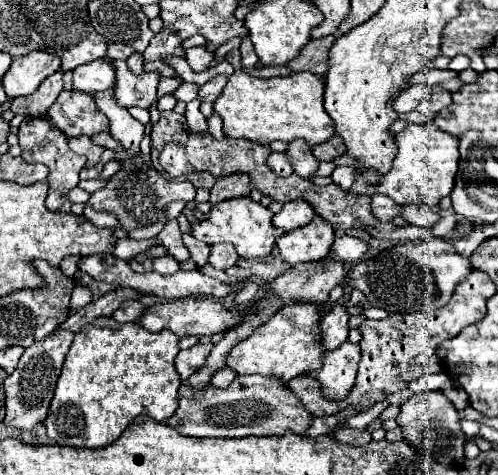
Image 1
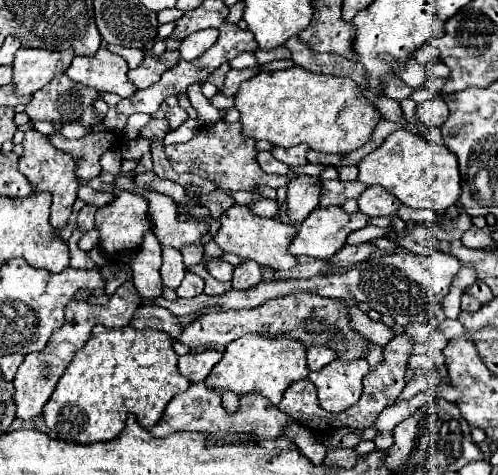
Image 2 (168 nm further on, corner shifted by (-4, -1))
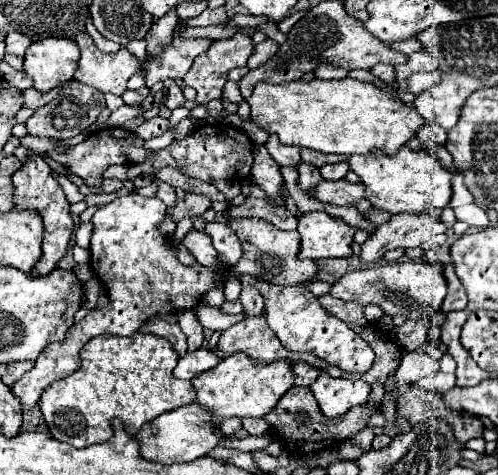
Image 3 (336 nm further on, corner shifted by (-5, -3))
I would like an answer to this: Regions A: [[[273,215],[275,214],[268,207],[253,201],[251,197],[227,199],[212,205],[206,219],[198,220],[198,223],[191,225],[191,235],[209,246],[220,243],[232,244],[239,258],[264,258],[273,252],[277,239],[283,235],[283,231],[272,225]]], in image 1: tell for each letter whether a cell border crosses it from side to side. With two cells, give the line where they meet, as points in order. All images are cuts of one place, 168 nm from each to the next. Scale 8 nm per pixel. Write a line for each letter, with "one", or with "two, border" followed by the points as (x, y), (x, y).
A: one

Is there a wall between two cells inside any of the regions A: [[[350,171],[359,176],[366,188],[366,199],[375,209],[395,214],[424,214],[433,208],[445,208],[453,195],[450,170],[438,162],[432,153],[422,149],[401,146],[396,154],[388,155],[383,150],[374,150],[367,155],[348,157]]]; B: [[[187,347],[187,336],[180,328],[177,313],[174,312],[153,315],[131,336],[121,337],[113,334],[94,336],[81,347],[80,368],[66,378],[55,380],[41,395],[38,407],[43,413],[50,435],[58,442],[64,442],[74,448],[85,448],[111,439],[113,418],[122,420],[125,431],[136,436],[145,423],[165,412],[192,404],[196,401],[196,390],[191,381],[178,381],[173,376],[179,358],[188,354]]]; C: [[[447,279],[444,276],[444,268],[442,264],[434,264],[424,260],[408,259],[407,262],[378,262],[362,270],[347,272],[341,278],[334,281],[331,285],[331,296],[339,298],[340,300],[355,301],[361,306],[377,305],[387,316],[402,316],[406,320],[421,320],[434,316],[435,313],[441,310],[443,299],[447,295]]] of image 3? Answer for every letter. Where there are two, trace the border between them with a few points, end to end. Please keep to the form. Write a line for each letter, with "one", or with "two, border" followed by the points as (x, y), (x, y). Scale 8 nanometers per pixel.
A: one
B: two, border (137, 331), (164, 337), (172, 345), (173, 350), (179, 357)
C: one

